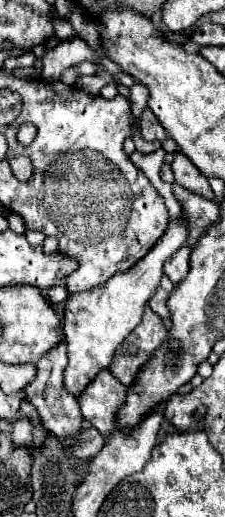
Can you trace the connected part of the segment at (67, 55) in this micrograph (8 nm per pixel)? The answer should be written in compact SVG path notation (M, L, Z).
M68 39L68 41L60 41L56 47L46 49L44 57L42 57L42 79L46 81L56 81L60 79L62 71L78 65L82 61L92 61L92 63L100 63L104 65L112 75L120 71L120 67L116 63L110 63L106 57L100 57L86 41L82 39Z

